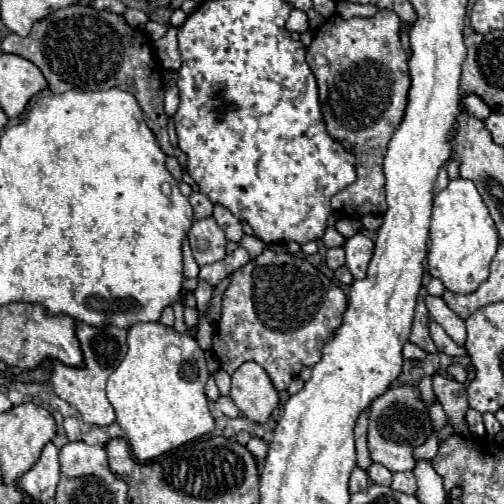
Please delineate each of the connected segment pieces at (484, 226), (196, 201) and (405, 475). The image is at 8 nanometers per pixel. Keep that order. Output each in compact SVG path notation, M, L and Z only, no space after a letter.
M452 180L434 196L430 238L428 238L428 270L440 278L446 290L454 294L472 294L488 278L490 262L498 248L496 224L488 214L472 180Z
M192 192L190 194L190 204L194 208L194 218L196 220L202 220L202 218L208 218L212 216L212 210L214 210L214 204L200 192Z
M406 470L406 472L396 472L394 474L394 482L392 482L392 488L398 490L398 492L404 492L404 494L416 494L416 480L414 480L414 474L412 470Z

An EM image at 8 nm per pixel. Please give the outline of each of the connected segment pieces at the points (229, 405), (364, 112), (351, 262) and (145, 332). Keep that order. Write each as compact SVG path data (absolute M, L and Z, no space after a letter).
M220 396L220 398L214 402L214 406L216 406L220 412L224 412L226 416L230 416L230 418L236 418L236 416L240 414L240 410L236 408L236 404L232 402L230 396Z
M378 10L372 18L350 18L344 20L340 14L330 16L318 30L312 44L306 50L306 60L316 76L318 90L320 90L320 106L324 114L324 122L328 134L334 140L340 140L346 150L350 150L358 164L356 164L356 182L332 198L332 208L348 218L362 218L366 214L382 216L386 212L386 190L384 190L384 172L382 162L386 154L386 146L400 126L406 104L408 104L408 54L400 44L400 28L402 20L392 10Z
M358 232L356 236L346 240L344 250L346 250L346 268L352 272L354 278L364 278L368 262L372 258L374 242L362 232Z
M160 322L136 324L128 330L128 354L108 378L108 400L136 458L152 460L172 448L214 430L204 386L208 370L204 352L188 334L178 334Z

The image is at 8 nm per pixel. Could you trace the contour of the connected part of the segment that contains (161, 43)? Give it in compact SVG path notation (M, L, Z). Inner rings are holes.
M174 26L168 28L164 38L154 42L154 50L156 50L156 56L158 56L158 60L164 68L180 69L182 60L180 52L178 52L178 38L176 38L176 28Z

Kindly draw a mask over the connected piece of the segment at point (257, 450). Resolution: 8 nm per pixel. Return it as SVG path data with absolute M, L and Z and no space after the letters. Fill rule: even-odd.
M254 436L254 438L248 442L246 448L256 456L258 462L262 462L264 456L266 456L266 452L268 452L268 444L266 444L266 440L262 440L262 438L258 438L258 436Z

